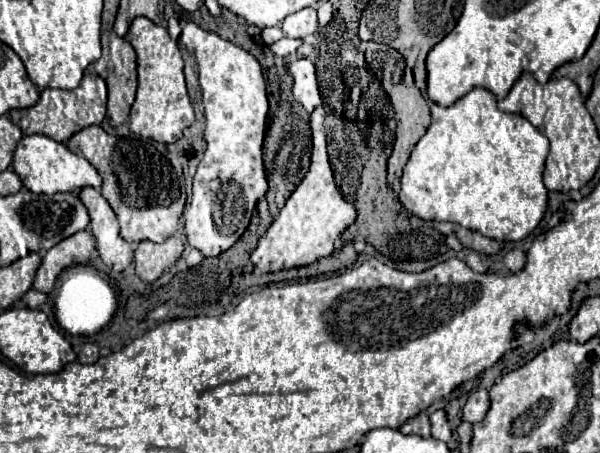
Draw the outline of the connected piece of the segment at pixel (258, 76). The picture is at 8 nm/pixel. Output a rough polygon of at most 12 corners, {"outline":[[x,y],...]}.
{"outline":[[181,16],[207,150],[187,242],[229,250],[267,192],[261,64]]}

